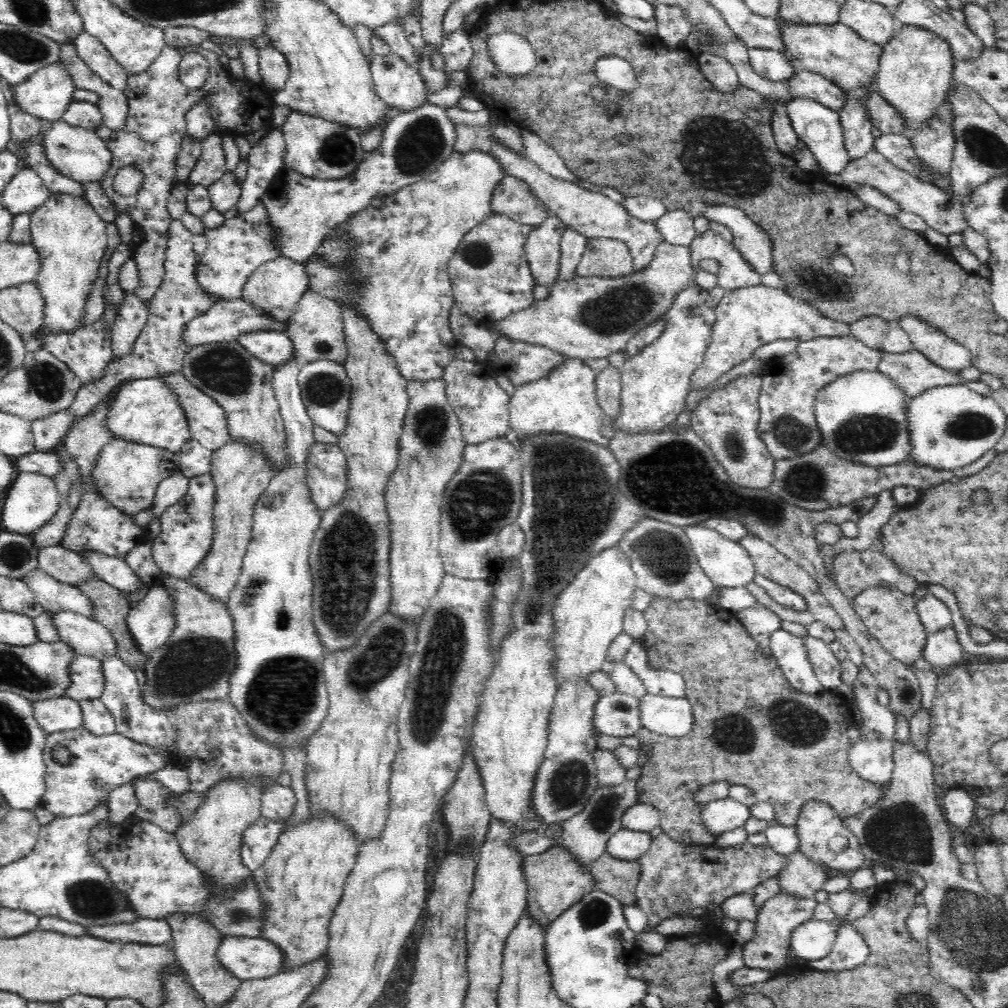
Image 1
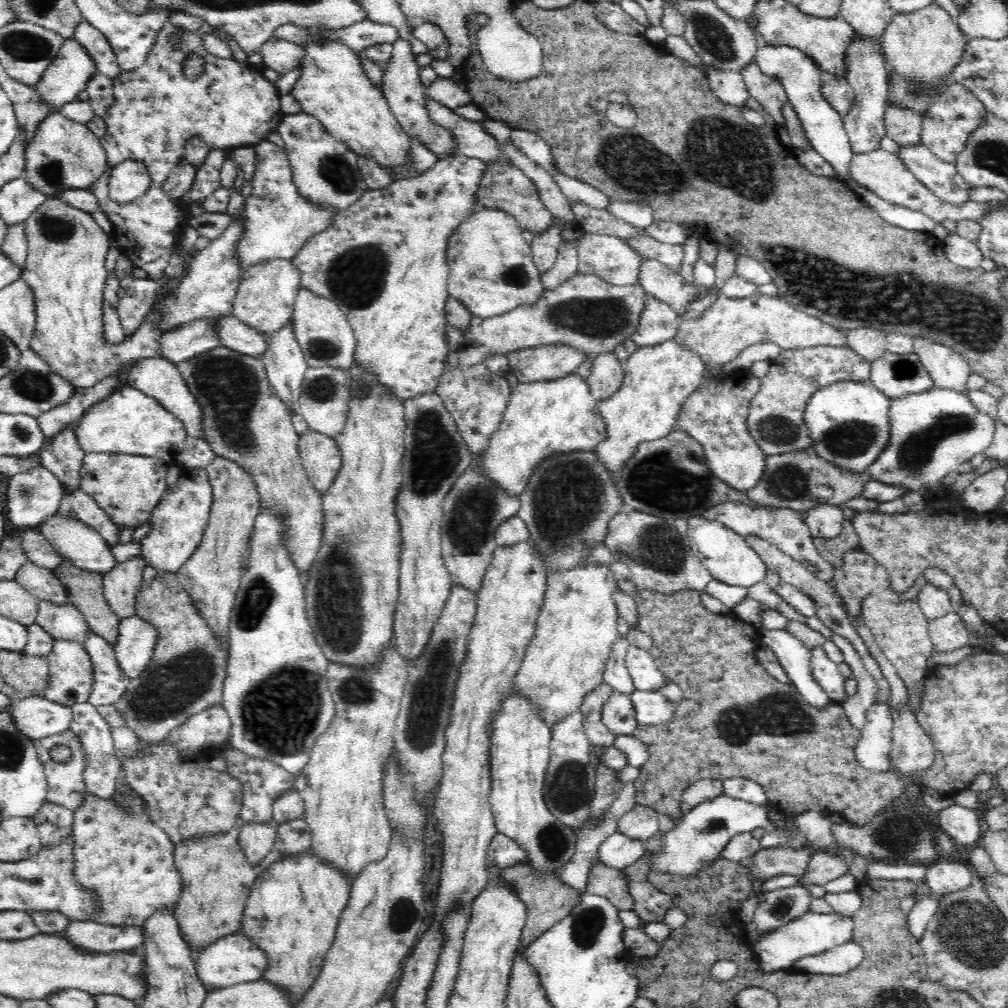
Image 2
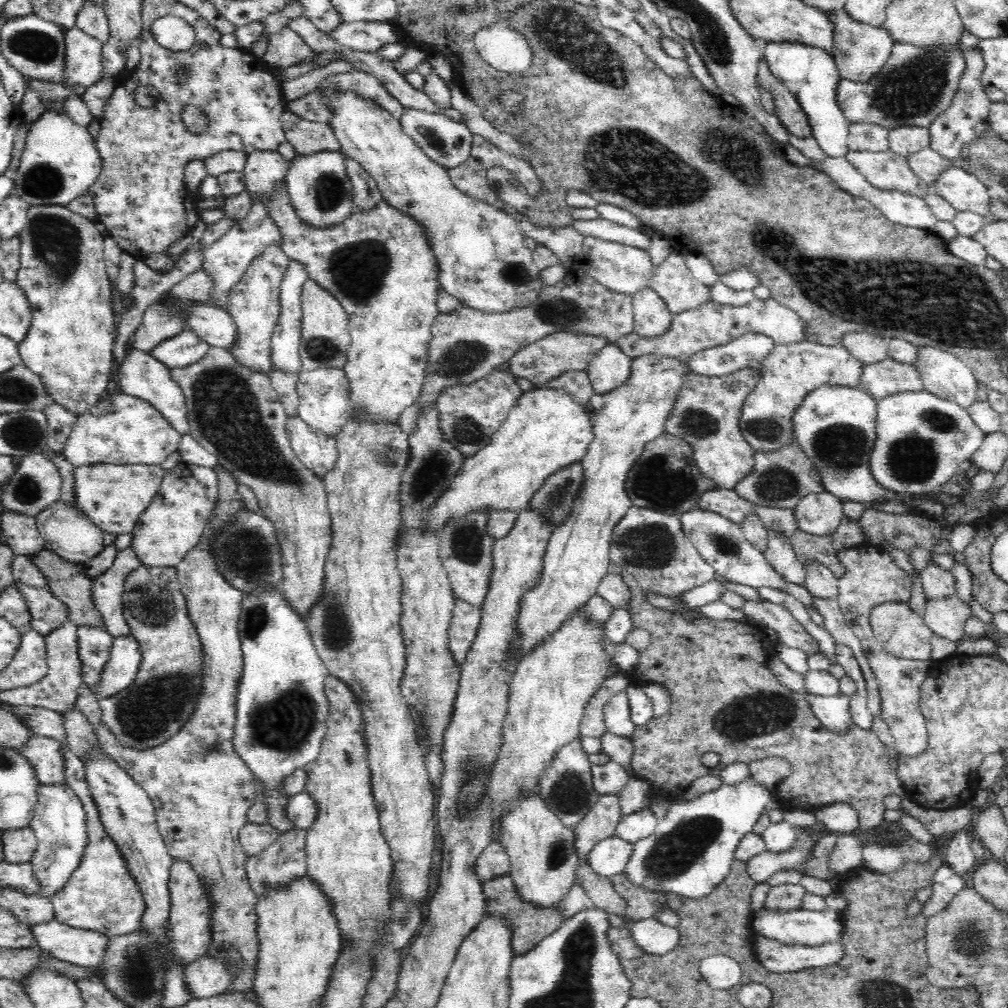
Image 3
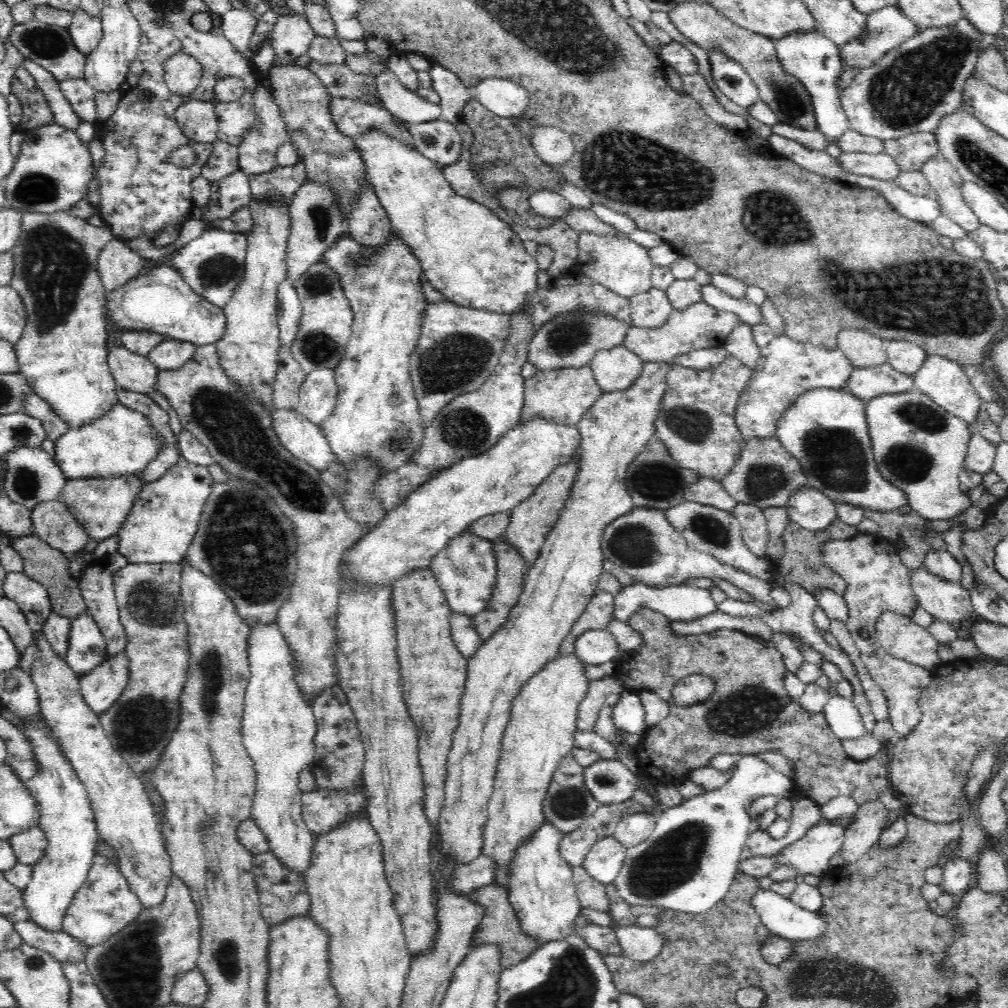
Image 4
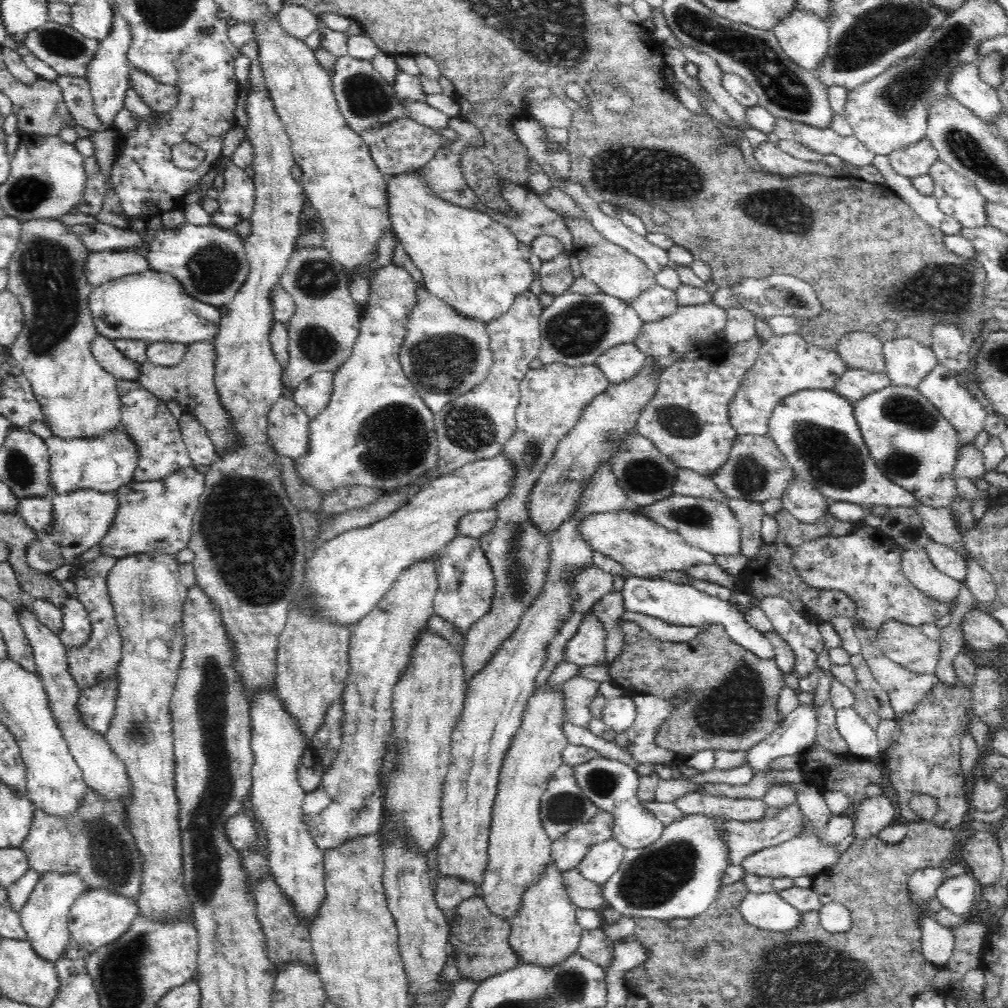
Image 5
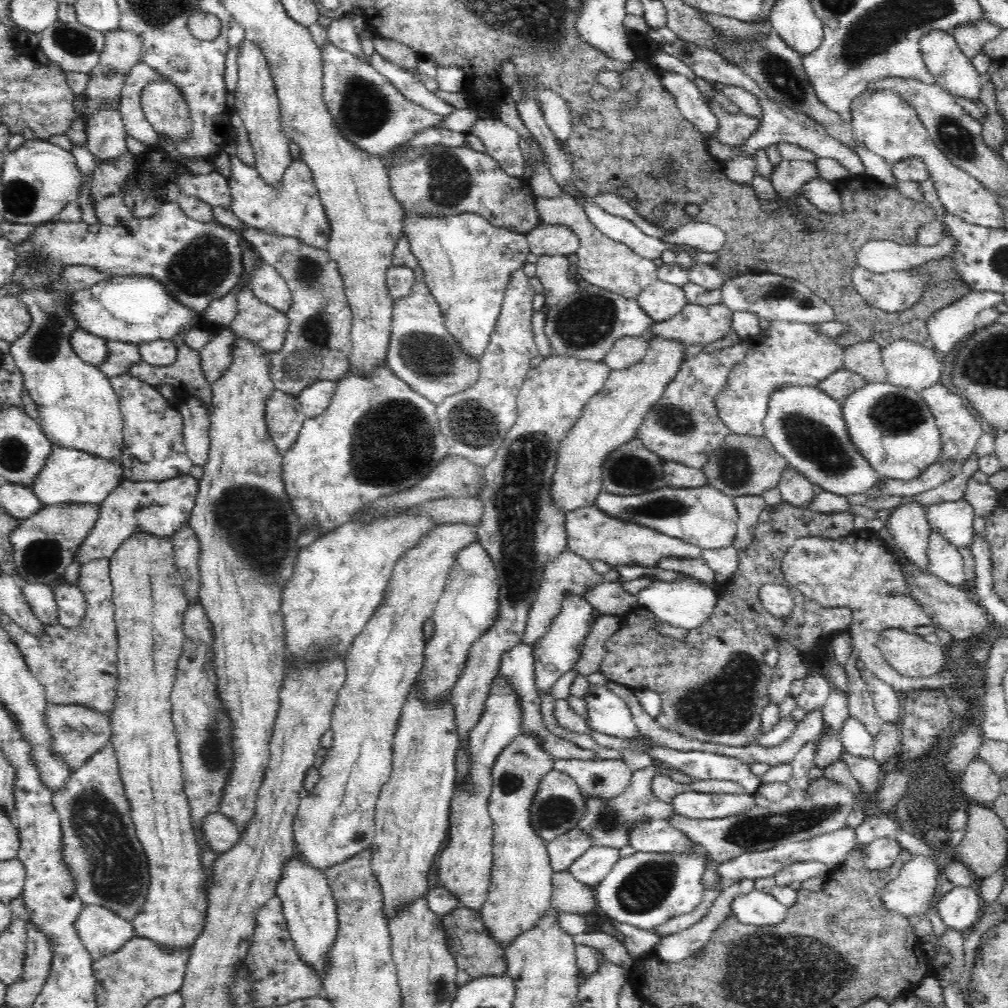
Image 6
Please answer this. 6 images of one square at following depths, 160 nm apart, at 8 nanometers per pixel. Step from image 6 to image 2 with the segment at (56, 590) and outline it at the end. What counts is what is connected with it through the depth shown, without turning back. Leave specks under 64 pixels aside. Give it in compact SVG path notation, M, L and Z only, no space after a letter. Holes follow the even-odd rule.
M88 633L83 640L92 663L93 685L89 703L97 706L112 704L124 694L130 678L117 665L113 644L96 633Z

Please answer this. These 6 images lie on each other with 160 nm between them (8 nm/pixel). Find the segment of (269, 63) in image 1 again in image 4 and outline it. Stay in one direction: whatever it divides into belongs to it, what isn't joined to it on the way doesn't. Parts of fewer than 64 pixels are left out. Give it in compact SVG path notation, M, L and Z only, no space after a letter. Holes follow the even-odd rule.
M292 11L278 15L270 40L275 58L298 58L308 54L316 35L306 14Z

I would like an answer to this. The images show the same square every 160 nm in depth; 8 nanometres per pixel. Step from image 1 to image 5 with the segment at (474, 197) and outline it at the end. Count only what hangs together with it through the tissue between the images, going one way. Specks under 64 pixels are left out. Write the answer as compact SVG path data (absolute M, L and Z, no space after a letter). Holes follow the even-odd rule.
M388 264L380 268L370 284L369 301L363 310L360 335L350 358L333 373L333 392L328 406L309 422L307 453L293 459L295 471L304 485L317 490L325 499L344 486L363 486L367 489L394 492L395 489L416 483L420 476L435 469L440 460L438 435L430 407L418 395L408 380L397 350L405 334L405 320L416 302L417 283L401 267Z

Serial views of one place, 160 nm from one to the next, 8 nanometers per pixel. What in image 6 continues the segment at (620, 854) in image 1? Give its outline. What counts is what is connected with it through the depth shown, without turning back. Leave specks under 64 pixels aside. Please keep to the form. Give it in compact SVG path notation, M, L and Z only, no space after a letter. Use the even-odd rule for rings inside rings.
M592 846L570 865L569 873L577 882L594 888L604 881L620 859L618 849Z

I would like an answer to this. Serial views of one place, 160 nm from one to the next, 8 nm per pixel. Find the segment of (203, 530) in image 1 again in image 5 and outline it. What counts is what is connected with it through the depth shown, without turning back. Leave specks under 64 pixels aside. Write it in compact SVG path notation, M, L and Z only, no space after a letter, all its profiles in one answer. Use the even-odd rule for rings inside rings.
M195 466L176 470L174 474L162 480L146 482L133 480L128 484L122 485L115 492L117 509L112 524L109 526L105 537L101 538L97 544L99 546L99 554L114 558L122 558L123 556L128 556L128 554L144 551L158 551L176 555L179 550L189 546L189 540L192 536L193 518L204 489L205 474L197 471Z

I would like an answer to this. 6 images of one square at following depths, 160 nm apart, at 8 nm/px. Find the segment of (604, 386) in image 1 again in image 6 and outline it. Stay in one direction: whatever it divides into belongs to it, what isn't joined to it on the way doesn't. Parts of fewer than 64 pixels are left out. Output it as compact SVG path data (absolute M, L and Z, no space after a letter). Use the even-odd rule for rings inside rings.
M643 335L617 338L612 348L606 353L604 363L612 370L628 368L644 358L648 341L649 339Z

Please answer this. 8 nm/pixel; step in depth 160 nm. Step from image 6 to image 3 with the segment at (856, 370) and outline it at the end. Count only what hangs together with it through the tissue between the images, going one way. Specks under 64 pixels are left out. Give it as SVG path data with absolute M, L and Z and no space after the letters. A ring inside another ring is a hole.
M864 332L847 333L841 345L864 365L874 364L889 357L887 339Z

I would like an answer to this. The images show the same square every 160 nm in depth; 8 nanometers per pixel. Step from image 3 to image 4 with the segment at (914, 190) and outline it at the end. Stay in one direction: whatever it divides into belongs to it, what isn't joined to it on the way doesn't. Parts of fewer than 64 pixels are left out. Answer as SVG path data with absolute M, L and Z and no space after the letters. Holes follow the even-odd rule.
M844 152L837 158L837 164L846 174L869 176L885 181L893 181L893 178L902 171L886 153Z

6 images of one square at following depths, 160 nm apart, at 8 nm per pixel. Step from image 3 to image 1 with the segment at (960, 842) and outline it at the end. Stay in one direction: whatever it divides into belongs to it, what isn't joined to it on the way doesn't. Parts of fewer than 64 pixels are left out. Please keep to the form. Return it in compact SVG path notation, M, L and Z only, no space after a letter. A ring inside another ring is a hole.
M962 787L952 788L940 801L944 819L954 828L968 830L972 826L976 803Z

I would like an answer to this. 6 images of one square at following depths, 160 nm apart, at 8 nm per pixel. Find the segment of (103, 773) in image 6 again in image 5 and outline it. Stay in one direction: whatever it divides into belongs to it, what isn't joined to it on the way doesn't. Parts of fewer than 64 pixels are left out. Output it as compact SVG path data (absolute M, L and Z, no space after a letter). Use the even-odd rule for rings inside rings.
M94 787L84 789L84 798L72 814L56 816L37 808L22 851L31 869L39 874L52 872L77 877L83 884L83 892L107 890L130 901L140 898L143 856L129 827L125 802L121 798L107 798Z

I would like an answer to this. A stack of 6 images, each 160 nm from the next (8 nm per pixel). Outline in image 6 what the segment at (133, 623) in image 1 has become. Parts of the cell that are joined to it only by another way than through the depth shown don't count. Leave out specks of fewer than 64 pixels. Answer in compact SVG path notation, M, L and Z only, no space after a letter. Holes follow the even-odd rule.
M46 705L44 726L50 738L49 749L70 773L77 772L106 742L111 740L110 719L83 706Z

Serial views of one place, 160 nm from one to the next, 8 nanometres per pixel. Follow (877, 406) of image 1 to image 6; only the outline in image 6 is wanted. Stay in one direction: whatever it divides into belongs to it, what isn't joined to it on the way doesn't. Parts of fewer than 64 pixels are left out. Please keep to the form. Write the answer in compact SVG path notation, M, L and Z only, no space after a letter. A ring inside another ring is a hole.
M782 386L772 392L763 420L765 437L788 464L824 491L838 495L871 491L879 474L853 447L841 417L841 404L814 386ZM960 499L958 501L944 501L928 506L928 520L930 526L944 533L948 539L961 550L973 542L972 520L974 520L974 505Z

